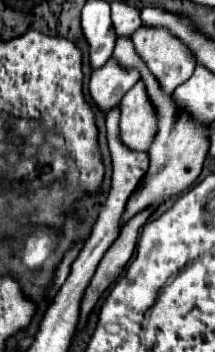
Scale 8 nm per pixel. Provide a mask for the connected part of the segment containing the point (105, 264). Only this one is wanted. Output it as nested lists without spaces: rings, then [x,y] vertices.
[[[146,209],[146,211],[138,213],[134,219],[130,219],[128,225],[124,227],[124,233],[118,235],[118,239],[112,243],[112,247],[108,249],[108,253],[98,263],[98,269],[96,269],[96,273],[94,273],[88,289],[84,291],[84,297],[82,297],[82,303],[80,303],[78,331],[86,325],[88,315],[92,311],[92,307],[96,305],[96,301],[100,299],[100,295],[108,289],[108,285],[112,281],[116,281],[116,277],[122,273],[124,265],[132,257],[132,251],[134,251],[136,239],[138,239],[138,231],[148,221],[150,215],[152,215],[152,211]]]

